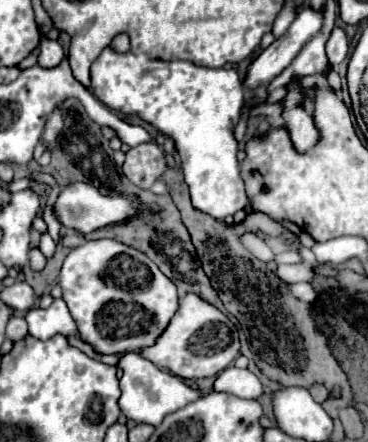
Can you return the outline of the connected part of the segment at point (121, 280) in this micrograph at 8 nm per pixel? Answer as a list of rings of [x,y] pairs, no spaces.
[[[109,238],[89,240],[83,246],[71,250],[59,274],[59,286],[63,290],[63,300],[67,302],[77,324],[81,340],[99,354],[139,352],[147,346],[153,346],[155,338],[159,338],[159,334],[163,334],[163,330],[169,326],[175,310],[179,310],[175,284],[155,266],[155,262],[151,262],[143,252]]]

